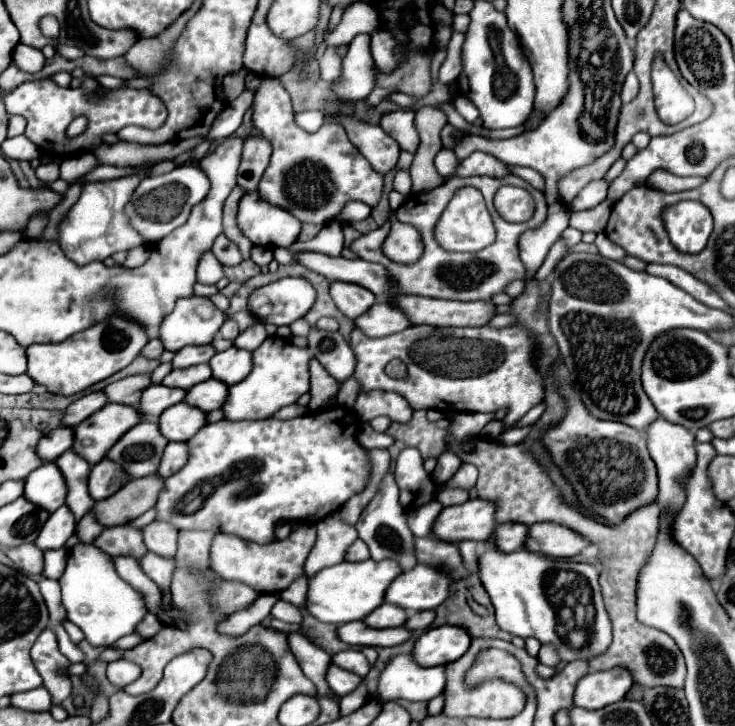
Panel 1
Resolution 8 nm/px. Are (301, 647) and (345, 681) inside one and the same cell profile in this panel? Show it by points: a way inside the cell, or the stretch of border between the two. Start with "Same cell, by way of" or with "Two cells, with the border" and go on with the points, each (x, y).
Two cells, with the border (331, 664), (329, 664), (329, 669), (327, 672), (328, 685), (330, 685), (332, 691), (336, 692), (336, 695), (339, 695), (339, 698)

